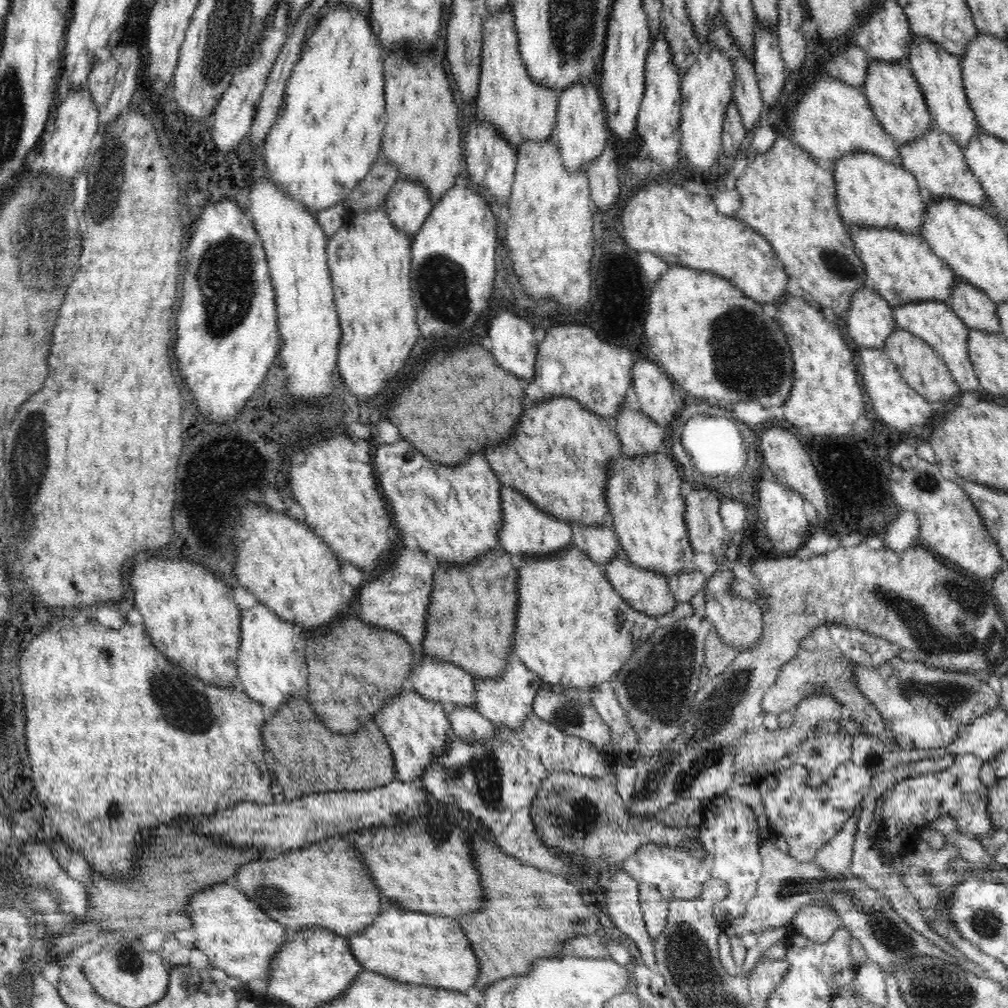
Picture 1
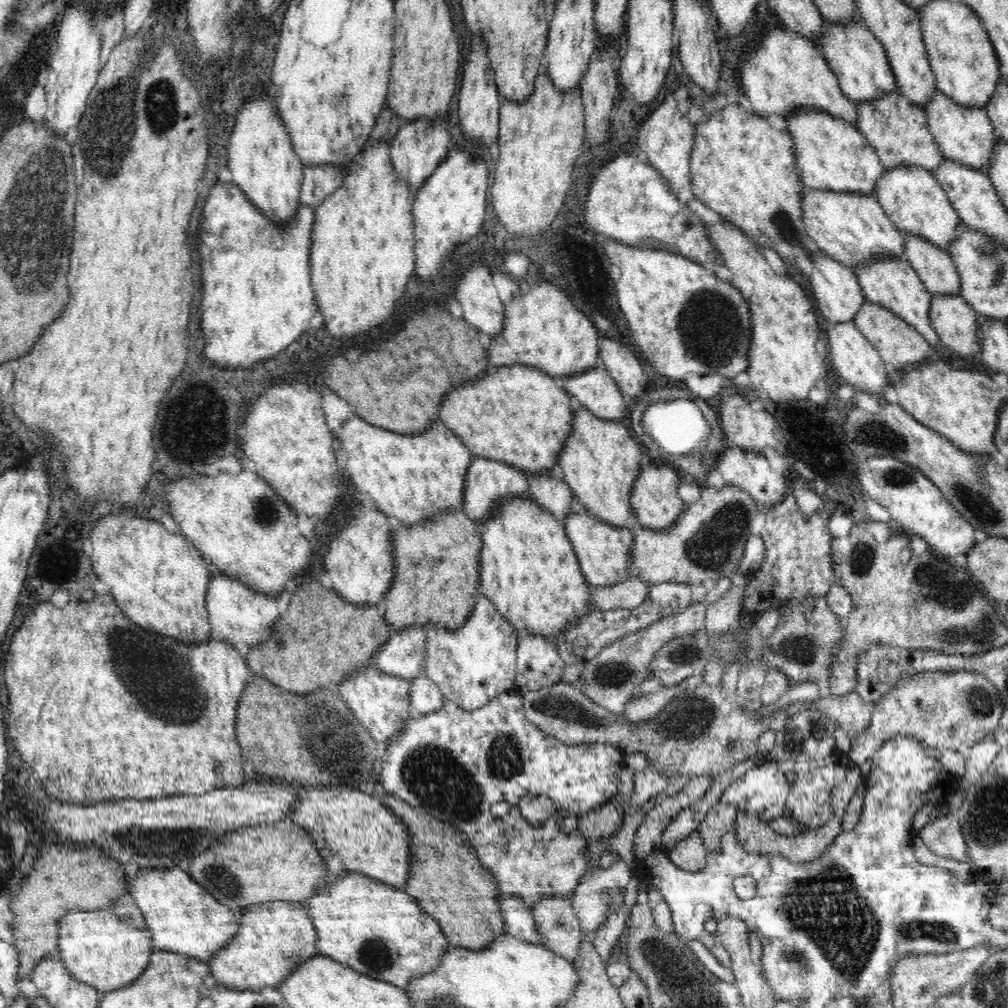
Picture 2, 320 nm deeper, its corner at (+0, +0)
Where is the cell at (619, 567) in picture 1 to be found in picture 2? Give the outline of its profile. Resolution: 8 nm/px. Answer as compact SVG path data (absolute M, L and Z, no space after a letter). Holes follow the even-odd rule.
M577 498L567 515L566 520L562 520L562 525L578 557L588 586L591 588L610 586L632 577L630 567L634 535L631 528L616 527L600 521L585 509Z

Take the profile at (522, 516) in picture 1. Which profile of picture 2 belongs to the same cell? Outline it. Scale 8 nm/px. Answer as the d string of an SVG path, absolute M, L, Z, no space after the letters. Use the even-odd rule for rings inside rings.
M473 457L468 467L464 479L464 498L461 510L476 522L477 525L484 524L484 520L488 520L488 516L495 511L504 499L510 497L528 497L529 484L524 473L512 465L504 462L494 461L486 457Z

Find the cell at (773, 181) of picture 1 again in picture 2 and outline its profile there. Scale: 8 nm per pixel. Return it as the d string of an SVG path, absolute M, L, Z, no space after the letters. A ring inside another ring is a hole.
M730 104L710 112L706 122L695 124L694 144L690 153L692 192L702 204L722 214L726 221L738 227L755 244L764 240L780 244L780 257L796 264L802 273L812 270L812 254L822 252L816 242L806 234L803 220L803 188L795 167L794 143L788 131L773 128L762 115L749 114L742 105Z

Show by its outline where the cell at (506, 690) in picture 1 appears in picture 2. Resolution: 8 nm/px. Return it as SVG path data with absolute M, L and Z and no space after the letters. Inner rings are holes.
M477 594L470 616L459 629L446 629L430 623L424 627L425 676L440 687L446 699L463 710L474 711L486 706L498 694L513 690L517 671L518 631L506 618L502 618L494 603L484 594Z

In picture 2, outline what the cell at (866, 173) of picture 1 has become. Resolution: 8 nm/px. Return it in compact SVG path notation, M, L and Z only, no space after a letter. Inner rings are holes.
M796 109L785 120L794 143L795 167L808 189L874 195L877 180L885 173L880 157L854 124L818 109Z

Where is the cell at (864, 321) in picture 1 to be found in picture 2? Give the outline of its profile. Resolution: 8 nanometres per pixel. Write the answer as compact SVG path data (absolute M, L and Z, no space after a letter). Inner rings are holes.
M823 251L812 254L812 270L808 270L808 280L812 295L818 302L818 310L831 322L848 322L852 321L856 312L866 302L864 292L860 289L860 283L854 274L852 267L845 266L836 260L828 257Z

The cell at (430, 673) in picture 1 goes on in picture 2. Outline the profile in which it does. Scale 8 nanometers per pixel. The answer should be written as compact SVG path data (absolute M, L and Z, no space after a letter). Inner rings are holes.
M412 625L392 630L387 641L373 654L371 664L407 681L418 675L425 676L425 644L425 627Z

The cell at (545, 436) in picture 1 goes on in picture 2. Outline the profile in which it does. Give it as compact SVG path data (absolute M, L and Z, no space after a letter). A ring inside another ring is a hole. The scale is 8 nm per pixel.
M491 364L480 380L454 387L443 396L439 406L439 420L460 438L473 457L504 462L522 472L557 473L559 452L572 432L573 412L570 394L557 378L550 377L532 366L498 367Z

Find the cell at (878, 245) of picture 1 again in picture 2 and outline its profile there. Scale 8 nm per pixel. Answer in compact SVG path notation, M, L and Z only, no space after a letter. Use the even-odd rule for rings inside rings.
M803 188L803 220L806 234L828 257L852 267L880 256L905 258L902 234L887 217L878 199L868 193L840 193Z

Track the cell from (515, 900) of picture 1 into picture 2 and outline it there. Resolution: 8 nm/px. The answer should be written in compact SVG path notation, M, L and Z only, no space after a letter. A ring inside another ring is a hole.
M385 794L378 799L405 824L410 835L409 877L403 888L399 890L412 895L418 906L439 922L449 940L450 948L464 947L468 950L479 951L495 941L499 934L506 933L498 897L498 894L502 892L493 880L491 872L481 865L476 856L476 850L470 845L468 837L454 826L428 814L426 811L414 808L396 795Z

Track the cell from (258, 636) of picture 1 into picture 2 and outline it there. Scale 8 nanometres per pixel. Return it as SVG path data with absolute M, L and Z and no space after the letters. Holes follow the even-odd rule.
M222 572L208 581L205 601L212 638L216 641L227 642L244 658L248 656L247 652L250 647L273 637L275 622L281 615L274 598L266 593L258 592Z

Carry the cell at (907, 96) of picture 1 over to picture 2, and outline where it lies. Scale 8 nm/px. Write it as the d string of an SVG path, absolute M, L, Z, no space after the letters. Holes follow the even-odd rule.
M826 20L825 25L822 40L816 45L838 77L841 90L852 102L869 101L898 91L885 48L862 21L835 23Z

